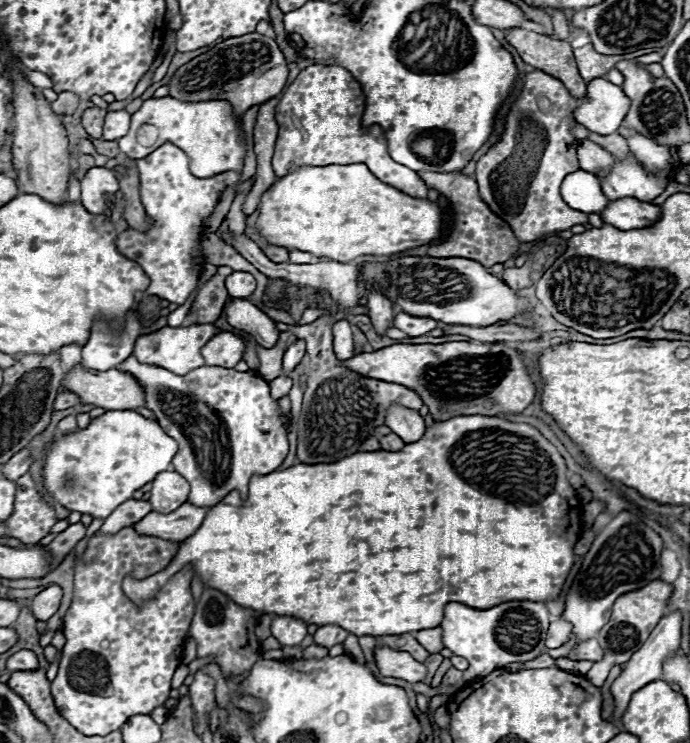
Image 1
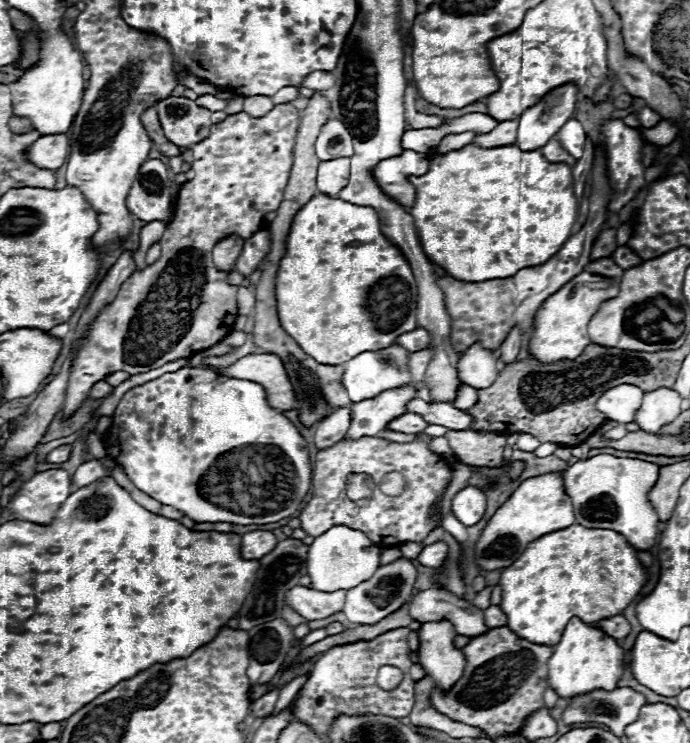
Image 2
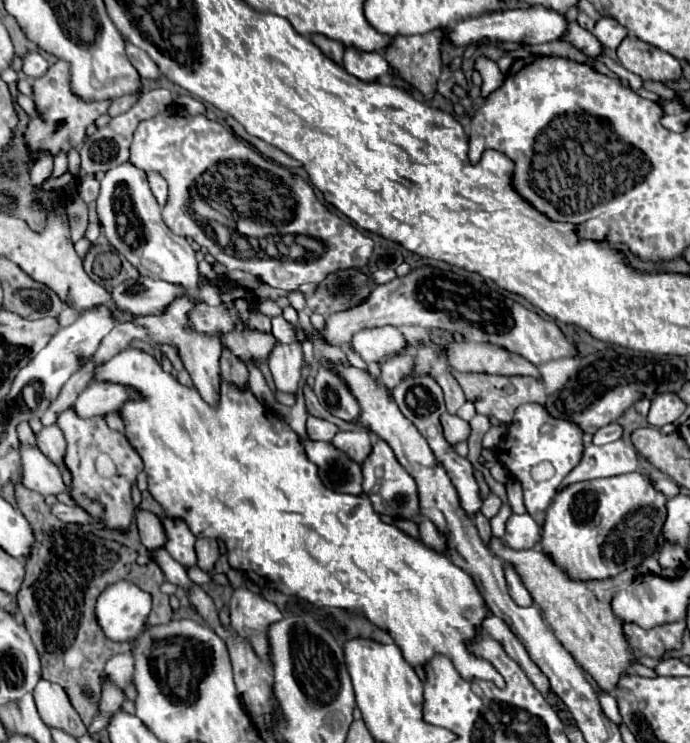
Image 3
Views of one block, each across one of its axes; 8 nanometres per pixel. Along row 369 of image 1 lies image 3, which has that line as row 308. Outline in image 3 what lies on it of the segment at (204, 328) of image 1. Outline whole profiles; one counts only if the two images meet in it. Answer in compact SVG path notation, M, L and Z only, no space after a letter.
M180 296L176 300L172 300L166 306L166 312L162 312L160 316L132 316L126 322L118 322L112 332L102 340L100 348L94 354L94 364L96 362L104 362L108 358L112 358L116 352L124 350L130 340L142 340L150 346L162 346L162 344L170 344L174 348L178 348L178 356L184 364L184 368L188 370L196 390L200 392L200 396L208 402L208 404L216 404L218 400L218 388L220 388L220 352L222 352L222 342L218 340L218 336L222 336L220 332L216 334L208 334L208 332L198 332L190 326L190 318L188 312L194 310L194 302L188 296Z

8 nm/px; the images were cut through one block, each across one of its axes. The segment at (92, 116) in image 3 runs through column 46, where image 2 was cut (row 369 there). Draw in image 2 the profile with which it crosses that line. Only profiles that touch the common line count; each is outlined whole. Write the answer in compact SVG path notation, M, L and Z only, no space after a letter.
M290 102L274 106L262 118L252 118L246 112L238 112L228 116L224 122L210 126L210 136L192 146L192 170L196 172L196 176L190 182L182 184L178 192L174 216L168 222L162 238L158 240L158 244L162 246L162 256L152 266L136 270L120 286L114 302L106 304L96 320L90 324L68 376L64 420L70 418L86 398L90 398L90 388L96 382L104 380L108 374L142 374L178 358L190 358L192 354L212 348L212 344L228 336L228 332L232 330L232 320L236 320L238 316L238 288L226 284L228 274L216 270L216 266L212 264L212 248L230 234L238 234L242 240L250 238L254 232L260 230L264 214L274 212L280 206L292 168L292 152L296 144L298 124L300 112Z

